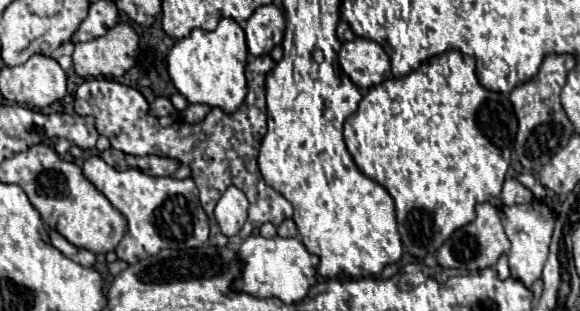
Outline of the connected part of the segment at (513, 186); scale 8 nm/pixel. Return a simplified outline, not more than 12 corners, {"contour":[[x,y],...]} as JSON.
{"contour":[[515,179],[503,183],[503,205],[531,203],[533,193]]}

